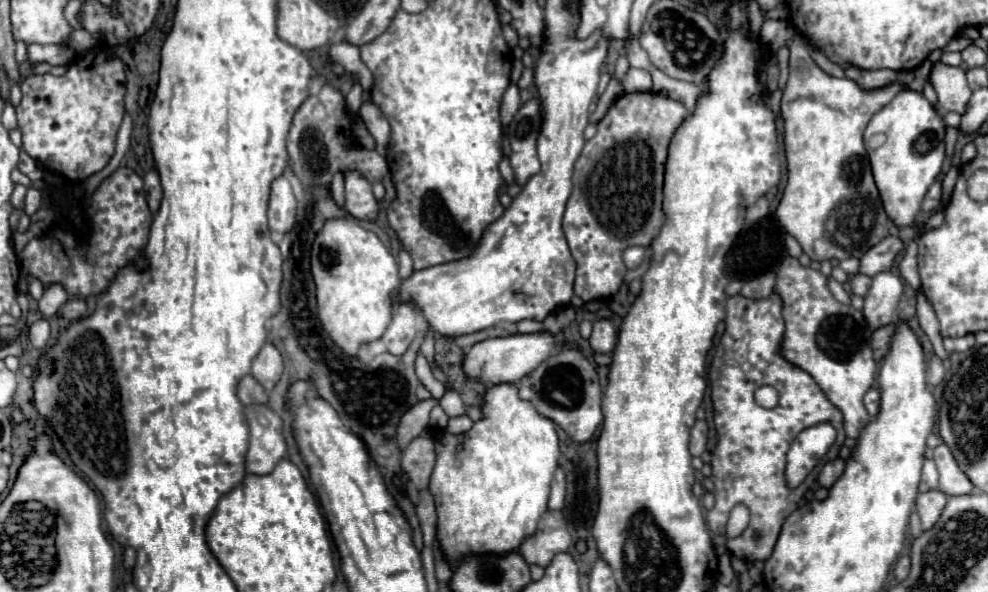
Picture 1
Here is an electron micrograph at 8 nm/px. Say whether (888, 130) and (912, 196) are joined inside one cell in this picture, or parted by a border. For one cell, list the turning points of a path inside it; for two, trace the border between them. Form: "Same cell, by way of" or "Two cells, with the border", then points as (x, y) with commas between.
Same cell, by way of (909, 162)

